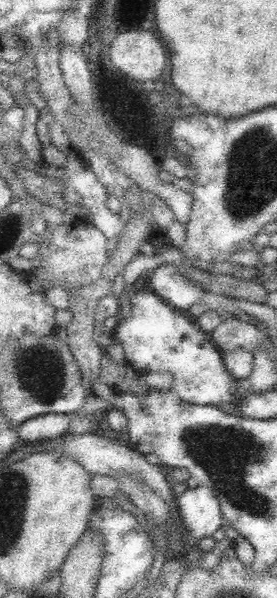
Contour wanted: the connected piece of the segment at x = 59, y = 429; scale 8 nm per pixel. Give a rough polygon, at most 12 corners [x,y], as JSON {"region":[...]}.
{"region":[[45,414],[21,423],[19,441],[67,434],[71,415]]}

